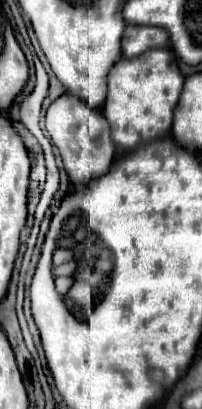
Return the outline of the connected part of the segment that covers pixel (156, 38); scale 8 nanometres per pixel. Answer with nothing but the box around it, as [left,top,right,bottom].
[122,25,168,57]

